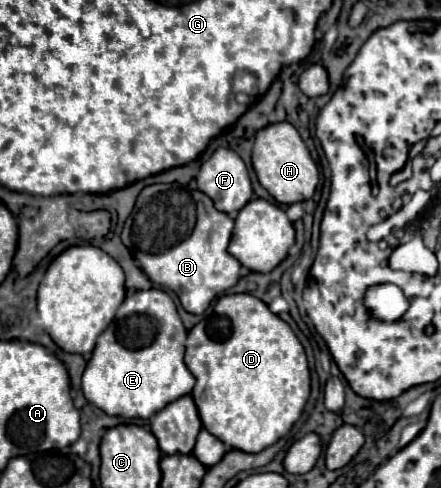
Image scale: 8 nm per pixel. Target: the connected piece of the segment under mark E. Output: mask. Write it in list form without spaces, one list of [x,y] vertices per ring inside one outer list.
[[[155,287],[149,291],[135,291],[131,297],[127,297],[121,303],[115,321],[97,339],[93,357],[87,363],[87,369],[83,373],[83,383],[81,383],[87,401],[103,409],[107,415],[117,415],[127,419],[149,419],[167,403],[183,395],[189,395],[195,385],[195,377],[183,363],[185,339],[187,339],[187,331],[179,319],[177,307],[169,297],[169,293]]]

